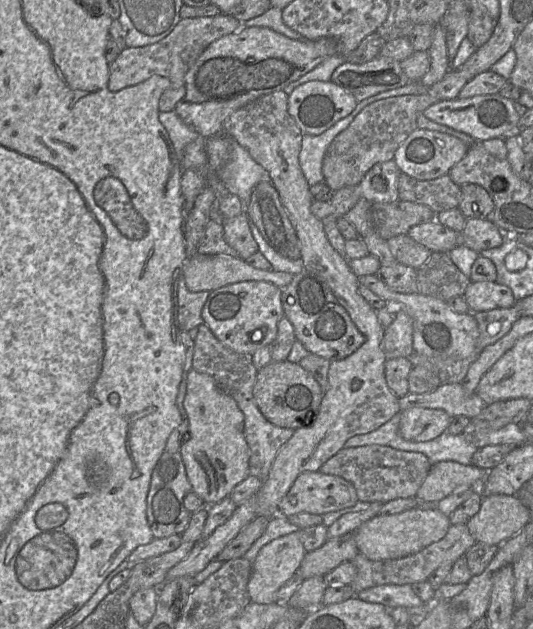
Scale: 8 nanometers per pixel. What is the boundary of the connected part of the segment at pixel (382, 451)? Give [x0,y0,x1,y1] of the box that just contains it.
[320,445,431,503]

